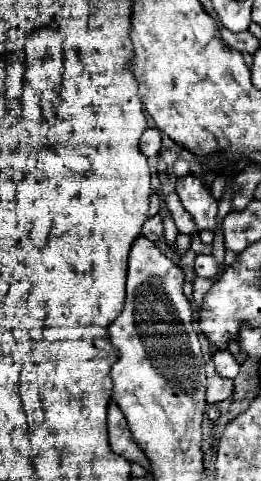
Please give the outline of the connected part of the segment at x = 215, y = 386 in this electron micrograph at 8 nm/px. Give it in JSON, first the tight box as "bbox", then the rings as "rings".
{"bbox":[205,359,233,403],"rings":[[[211,359],[205,363],[205,367],[207,367],[207,403],[225,401],[233,393],[233,381],[221,377]]]}

